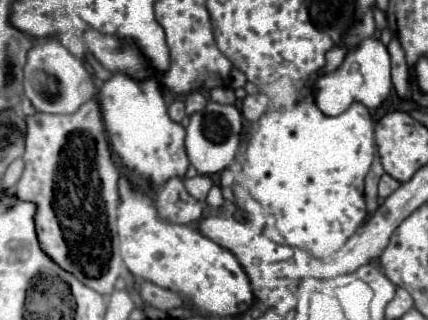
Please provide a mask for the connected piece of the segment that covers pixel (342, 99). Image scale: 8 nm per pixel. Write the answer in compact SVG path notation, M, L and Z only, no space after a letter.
M373 37L363 39L363 43L359 43L355 49L351 49L345 55L345 61L335 71L311 77L311 91L315 97L315 105L319 107L319 111L323 111L323 115L329 117L341 115L343 111L347 111L347 107L351 107L351 103L357 101L369 109L377 109L391 93L389 71L391 71L391 61L389 61L387 47Z

